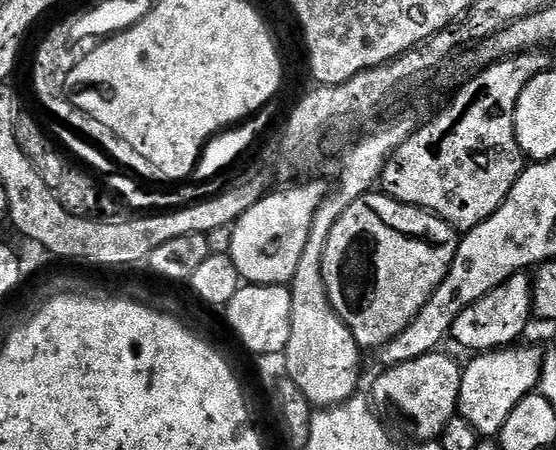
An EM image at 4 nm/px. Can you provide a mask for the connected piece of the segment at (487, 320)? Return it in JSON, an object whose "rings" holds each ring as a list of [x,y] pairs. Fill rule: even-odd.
{"rings":[[[525,271],[517,272],[512,278],[505,280],[496,290],[484,294],[476,302],[472,302],[452,322],[449,339],[455,340],[462,348],[467,348],[470,354],[497,352],[499,348],[508,348],[519,343],[518,340],[526,332],[526,327],[532,321],[534,294],[532,280]]]}

